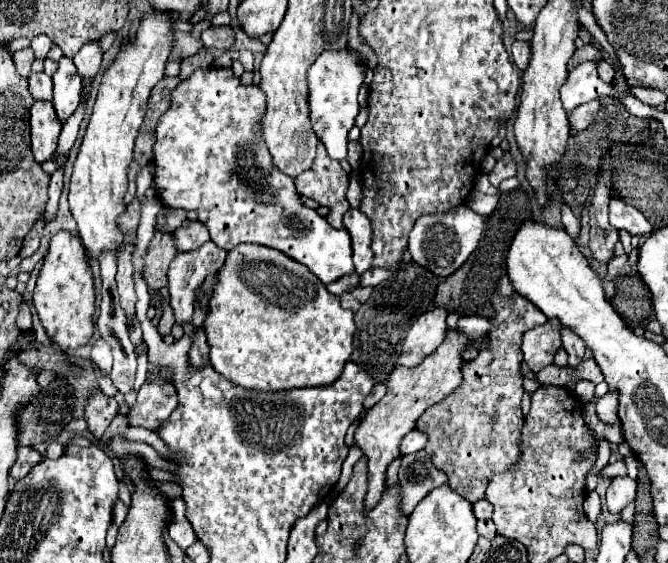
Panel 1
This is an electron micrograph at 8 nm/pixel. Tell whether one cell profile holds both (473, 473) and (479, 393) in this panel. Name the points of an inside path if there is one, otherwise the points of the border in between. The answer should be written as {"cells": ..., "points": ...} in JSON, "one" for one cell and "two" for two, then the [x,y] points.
{"cells":"one","points":[[463,457],[466,443],[464,405]]}

